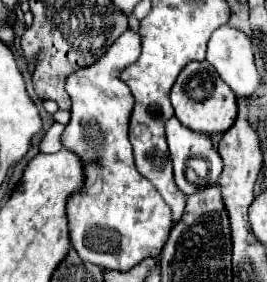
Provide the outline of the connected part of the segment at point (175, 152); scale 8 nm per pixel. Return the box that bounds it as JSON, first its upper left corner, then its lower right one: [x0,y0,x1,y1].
[167,118,223,196]

